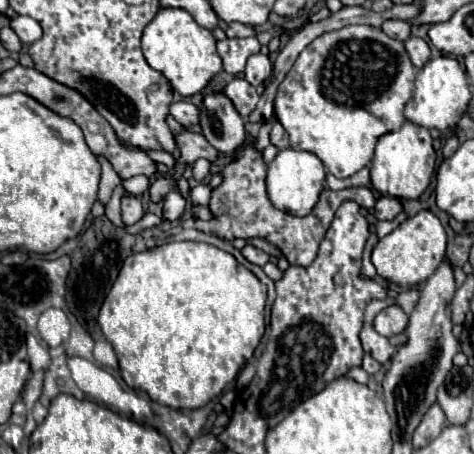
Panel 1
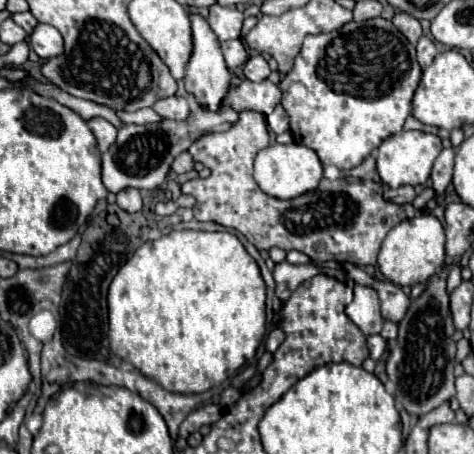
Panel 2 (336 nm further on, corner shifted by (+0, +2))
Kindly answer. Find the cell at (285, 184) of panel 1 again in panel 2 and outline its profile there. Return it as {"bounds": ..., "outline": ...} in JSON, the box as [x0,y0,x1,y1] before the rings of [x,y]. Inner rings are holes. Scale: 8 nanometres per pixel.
{"bounds":[254,144,322,200],"outline":[[[272,144],[258,152],[254,160],[254,180],[262,192],[272,198],[290,200],[318,188],[322,178],[322,162],[314,150],[302,144]]]}

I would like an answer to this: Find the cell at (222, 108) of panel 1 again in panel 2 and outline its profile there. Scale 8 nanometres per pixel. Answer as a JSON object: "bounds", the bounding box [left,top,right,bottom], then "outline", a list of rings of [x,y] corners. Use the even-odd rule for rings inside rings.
{"bounds":[184,16,232,112],"outline":[[[190,16],[190,20],[192,20],[194,50],[192,50],[192,58],[188,62],[188,68],[186,68],[184,84],[186,84],[186,90],[192,92],[192,96],[198,100],[200,106],[204,106],[204,108],[208,108],[212,112],[218,112],[222,108],[222,100],[226,98],[226,94],[230,90],[232,76],[230,76],[230,70],[228,70],[228,66],[224,62],[218,38],[210,30],[208,22],[204,18],[200,18],[200,16]]]}

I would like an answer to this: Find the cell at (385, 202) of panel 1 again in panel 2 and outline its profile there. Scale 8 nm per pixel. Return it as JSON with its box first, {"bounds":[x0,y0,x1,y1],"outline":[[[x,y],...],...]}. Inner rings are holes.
{"bounds":[384,186,416,204],"outline":[[[400,186],[396,190],[384,188],[384,198],[388,202],[394,202],[394,204],[406,204],[406,202],[414,202],[416,194],[414,194],[414,188],[412,186]]]}

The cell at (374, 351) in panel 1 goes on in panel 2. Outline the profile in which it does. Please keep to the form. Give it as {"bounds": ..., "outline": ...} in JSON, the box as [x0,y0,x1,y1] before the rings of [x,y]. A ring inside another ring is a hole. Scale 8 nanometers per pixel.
{"bounds":[346,284,384,334],"outline":[[[356,284],[354,286],[354,300],[346,306],[346,316],[366,334],[380,334],[384,318],[380,314],[378,294],[374,288]]]}

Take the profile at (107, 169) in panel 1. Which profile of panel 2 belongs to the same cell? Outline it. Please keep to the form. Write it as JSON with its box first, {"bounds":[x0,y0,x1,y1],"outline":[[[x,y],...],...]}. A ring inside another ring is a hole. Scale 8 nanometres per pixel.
{"bounds":[88,118,116,152],"outline":[[[92,118],[92,120],[88,120],[88,126],[94,132],[94,138],[98,142],[98,150],[106,152],[116,140],[116,128],[104,118]]]}

